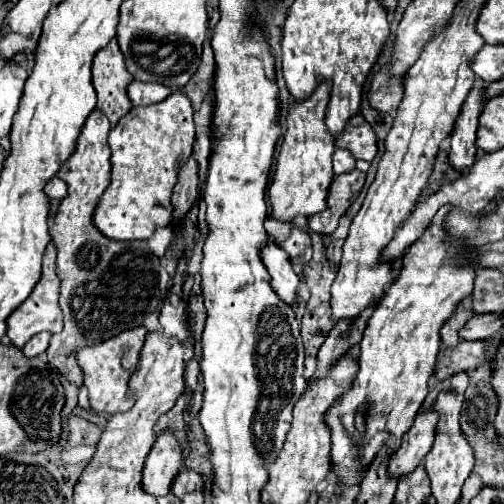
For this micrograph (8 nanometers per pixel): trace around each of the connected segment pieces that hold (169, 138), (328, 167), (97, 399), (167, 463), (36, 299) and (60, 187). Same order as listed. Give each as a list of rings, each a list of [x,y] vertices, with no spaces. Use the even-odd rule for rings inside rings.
[[[173,91],[165,101],[147,105],[147,107],[133,107],[109,133],[109,147],[111,147],[111,185],[101,195],[99,205],[95,209],[95,225],[103,235],[129,241],[129,239],[149,239],[157,227],[167,227],[173,219],[173,187],[177,183],[179,167],[191,155],[195,143],[195,123],[193,123],[193,107],[191,99],[183,91]]]
[[[325,81],[303,103],[293,103],[287,117],[287,131],[277,157],[275,177],[269,187],[271,215],[277,221],[293,223],[297,215],[315,215],[327,209],[329,187],[333,181],[331,157],[335,151],[335,139],[325,127],[325,113],[331,97],[331,81]]]
[[[135,327],[131,331],[119,333],[117,337],[111,337],[109,341],[103,341],[101,345],[83,347],[83,351],[79,351],[77,359],[85,371],[85,385],[89,389],[89,403],[95,413],[113,415],[113,413],[131,409],[131,403],[135,403],[135,397],[129,395],[129,377],[139,361],[139,353],[141,353],[147,333],[149,331],[145,327]]]
[[[167,429],[155,441],[151,455],[147,457],[143,469],[143,487],[151,495],[171,493],[171,483],[185,465],[185,451],[181,449],[179,439]]]
[[[53,243],[47,245],[47,251],[43,255],[43,275],[39,285],[35,285],[35,291],[31,293],[31,299],[27,299],[27,303],[23,303],[23,307],[15,309],[15,315],[11,315],[9,329],[7,329],[7,337],[11,339],[11,343],[15,347],[23,347],[35,333],[39,331],[51,331],[51,333],[59,333],[63,329],[63,315],[61,315],[61,307],[59,307],[59,289],[61,289],[61,279],[55,273],[55,263],[57,263],[57,249]]]
[[[53,177],[45,185],[45,193],[51,199],[65,199],[67,197],[67,183],[63,183],[59,177]]]

